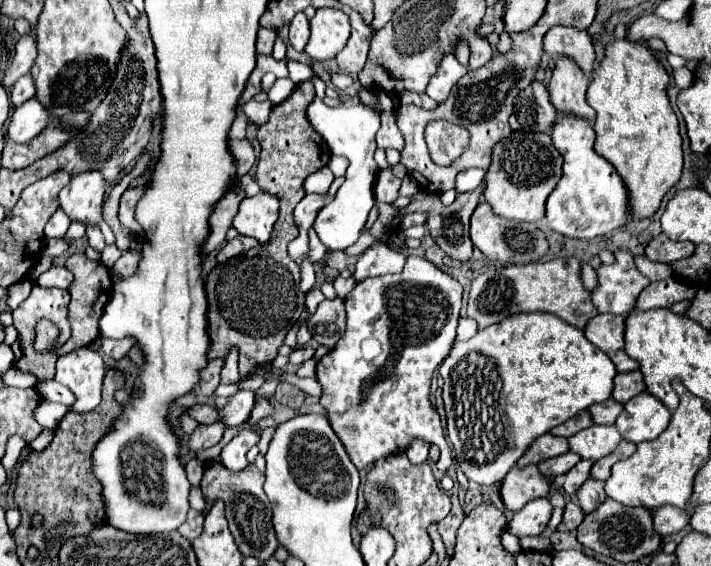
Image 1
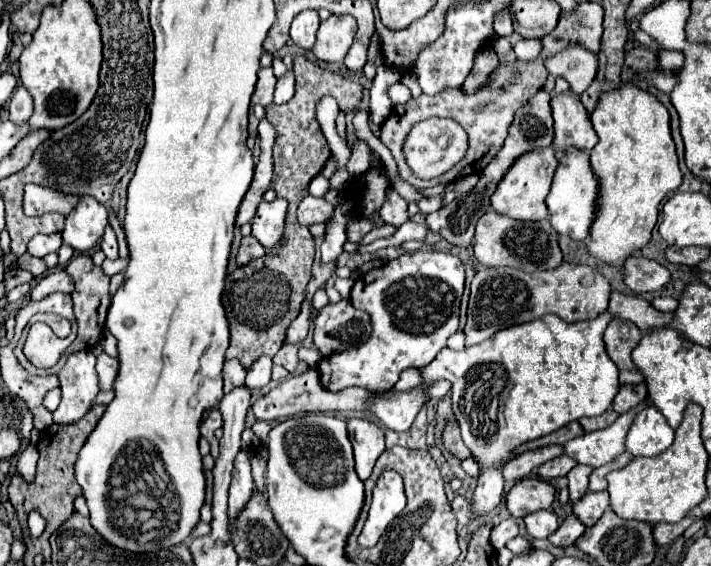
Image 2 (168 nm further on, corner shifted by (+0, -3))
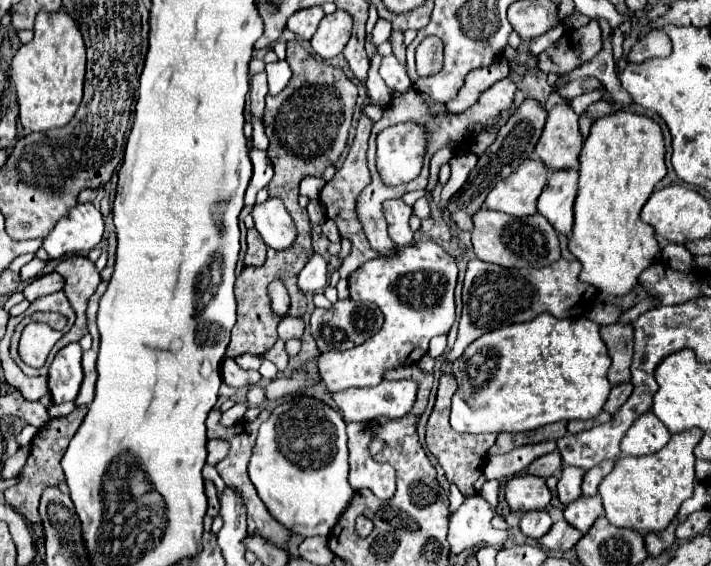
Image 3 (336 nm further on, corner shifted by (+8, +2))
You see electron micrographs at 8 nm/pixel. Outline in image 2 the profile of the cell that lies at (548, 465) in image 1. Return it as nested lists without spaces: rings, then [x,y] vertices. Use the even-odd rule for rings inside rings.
[[[567,454],[551,460],[551,462],[545,462],[539,466],[537,474],[543,478],[543,480],[553,480],[553,478],[559,478],[559,476],[567,476],[569,470],[575,466],[577,462],[571,460]]]

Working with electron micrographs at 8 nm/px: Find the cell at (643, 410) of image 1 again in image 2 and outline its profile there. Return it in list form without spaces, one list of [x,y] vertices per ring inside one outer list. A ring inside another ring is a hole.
[[[651,404],[635,416],[625,446],[633,456],[657,456],[673,444],[673,436],[675,430],[667,424],[657,406]]]

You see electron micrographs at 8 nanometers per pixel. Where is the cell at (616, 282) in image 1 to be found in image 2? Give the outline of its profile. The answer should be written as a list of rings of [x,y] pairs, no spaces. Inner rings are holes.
[[[629,258],[623,264],[623,282],[633,294],[645,294],[663,288],[669,282],[669,272],[647,258]]]

